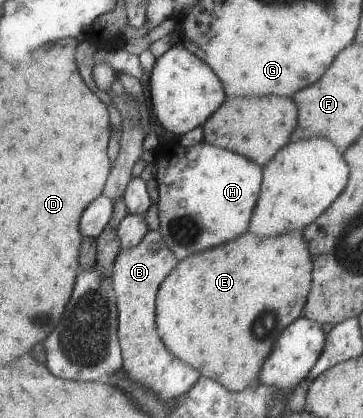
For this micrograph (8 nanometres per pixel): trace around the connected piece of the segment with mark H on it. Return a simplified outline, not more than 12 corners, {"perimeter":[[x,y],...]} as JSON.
{"perimeter":[[203,140],[156,174],[178,261],[246,230],[260,168]]}

